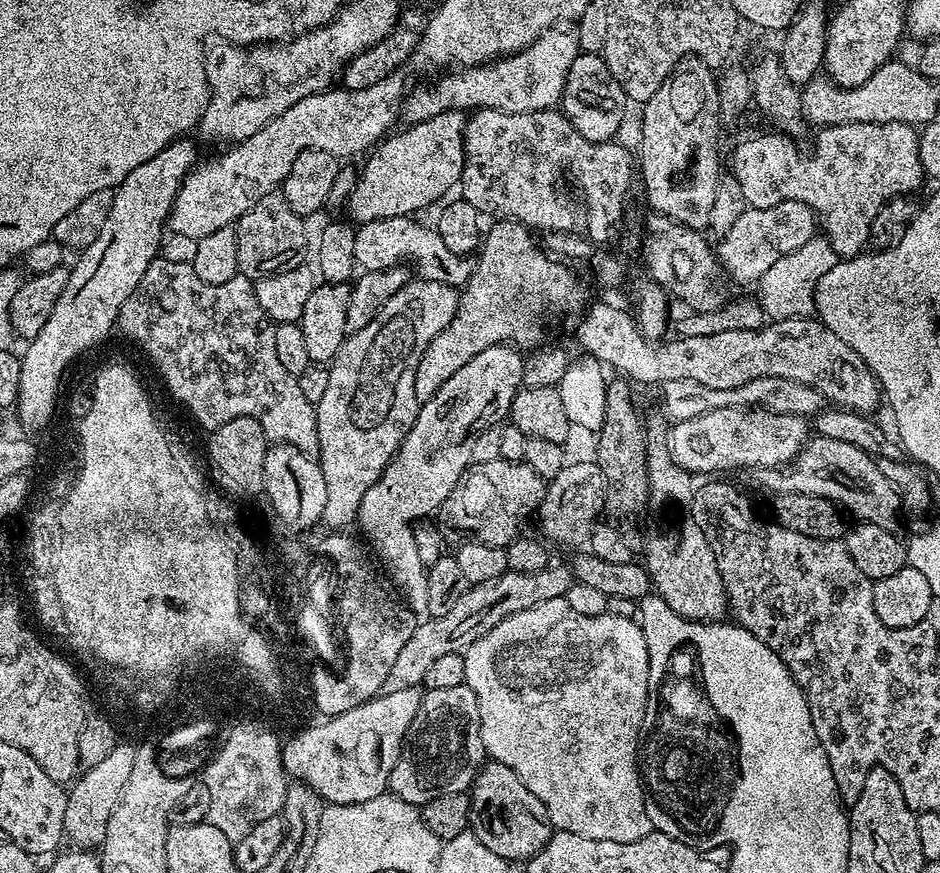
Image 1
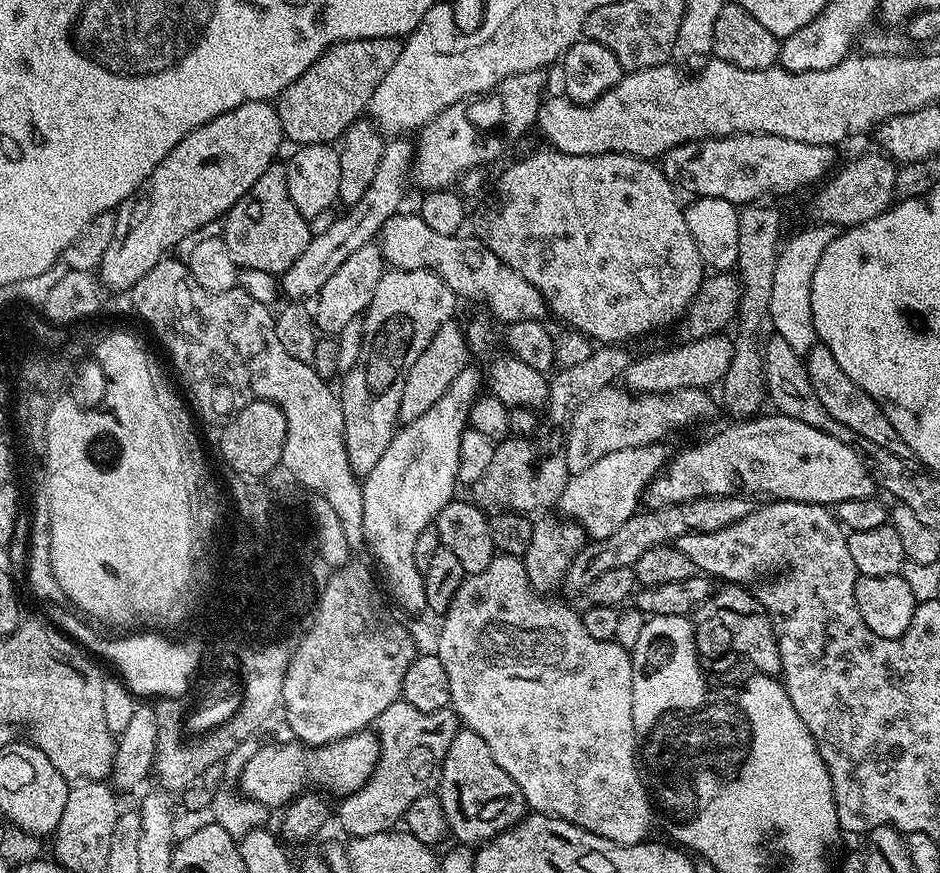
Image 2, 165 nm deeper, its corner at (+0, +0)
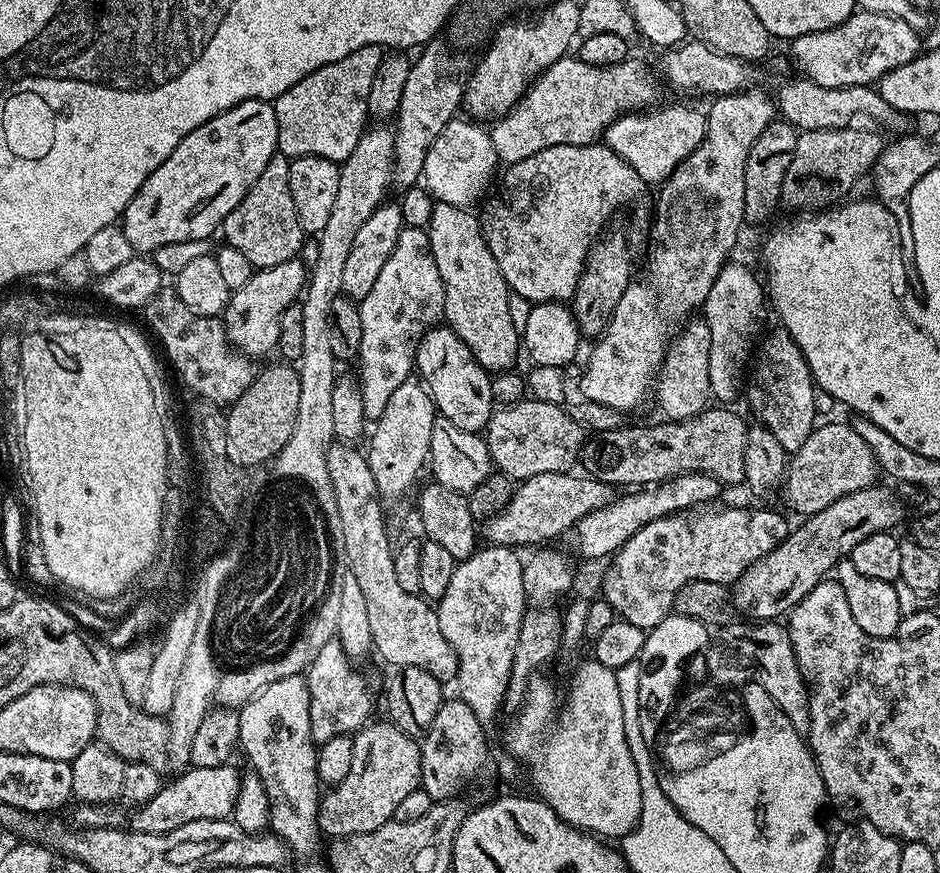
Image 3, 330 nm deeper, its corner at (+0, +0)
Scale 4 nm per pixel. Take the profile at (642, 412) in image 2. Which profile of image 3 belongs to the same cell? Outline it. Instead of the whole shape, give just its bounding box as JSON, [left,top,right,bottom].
[486,398,586,482]

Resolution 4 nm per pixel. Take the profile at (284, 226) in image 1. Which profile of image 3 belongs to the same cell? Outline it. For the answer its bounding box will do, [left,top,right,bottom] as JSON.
[222,154,306,270]

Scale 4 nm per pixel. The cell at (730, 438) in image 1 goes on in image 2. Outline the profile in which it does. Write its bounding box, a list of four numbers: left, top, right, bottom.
[558,442,669,541]

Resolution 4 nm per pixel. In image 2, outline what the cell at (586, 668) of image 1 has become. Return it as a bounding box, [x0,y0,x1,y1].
[434,554,654,844]

